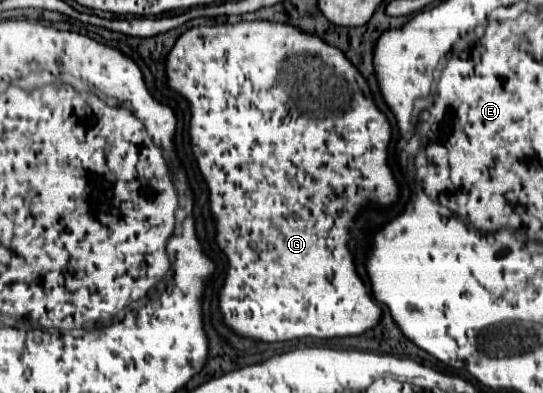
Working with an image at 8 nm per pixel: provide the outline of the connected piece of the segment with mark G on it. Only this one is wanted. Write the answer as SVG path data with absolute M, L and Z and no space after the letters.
M253 20L235 24L215 24L197 26L179 36L175 46L165 58L165 86L183 96L189 104L191 122L189 138L195 164L209 184L209 204L215 220L215 242L227 258L225 284L219 290L219 310L227 328L231 328L241 338L251 338L255 342L287 342L295 338L345 338L361 336L381 322L381 306L371 298L363 278L355 266L355 252L351 246L351 228L355 218L365 208L391 208L397 204L401 188L391 172L389 164L389 144L393 138L393 128L387 114L375 104L373 92L351 60L335 46L329 46L323 38L307 34L291 24Z

